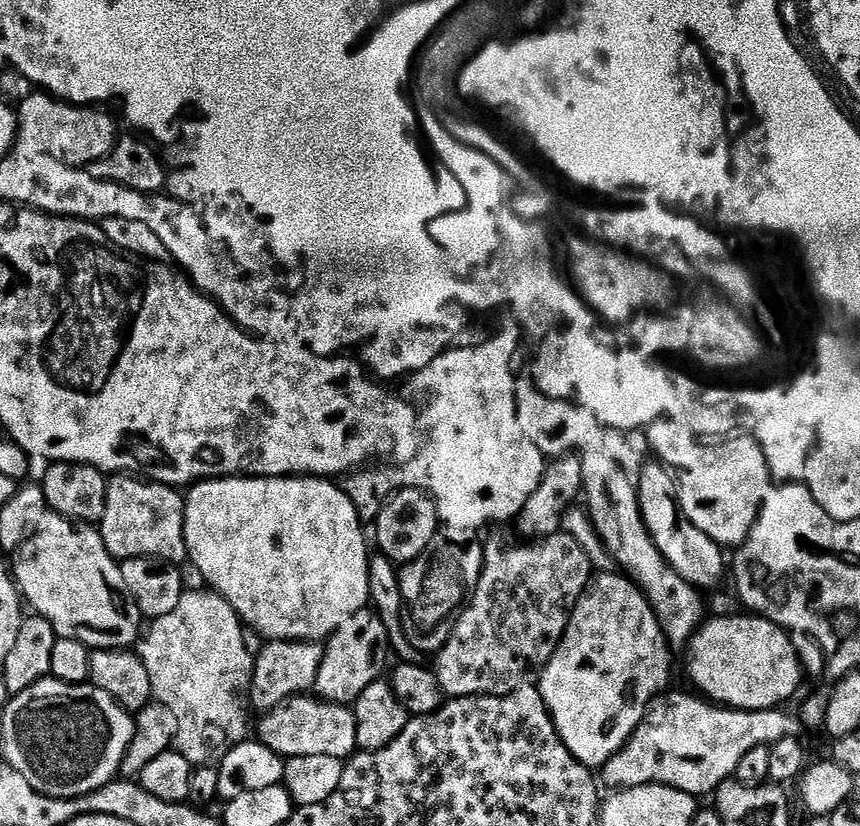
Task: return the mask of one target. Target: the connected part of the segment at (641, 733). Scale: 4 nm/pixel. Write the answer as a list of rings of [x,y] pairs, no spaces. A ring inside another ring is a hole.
[[[665,691],[648,705],[643,724],[636,727],[621,752],[614,754],[614,758],[604,763],[602,775],[609,784],[609,789],[665,784],[691,796],[703,798],[707,792],[708,795],[715,793],[720,784],[735,777],[738,764],[750,751],[756,747],[769,747],[782,738],[799,737],[802,732],[799,715],[792,713],[791,716],[790,713],[784,712],[788,710],[763,708],[761,712],[741,712],[739,708],[717,706],[691,691],[690,693],[672,691]]]

